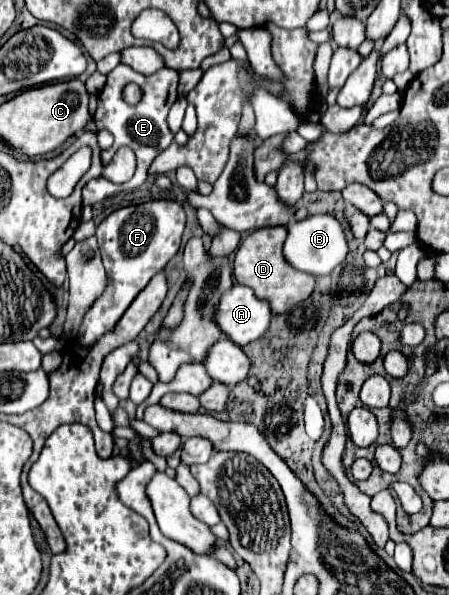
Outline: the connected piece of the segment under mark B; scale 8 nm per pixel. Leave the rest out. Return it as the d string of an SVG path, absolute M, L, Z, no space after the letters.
M309 215L303 221L289 223L287 231L289 235L283 245L283 257L297 271L305 271L317 277L317 275L329 275L337 265L345 263L349 247L343 227L333 215Z

